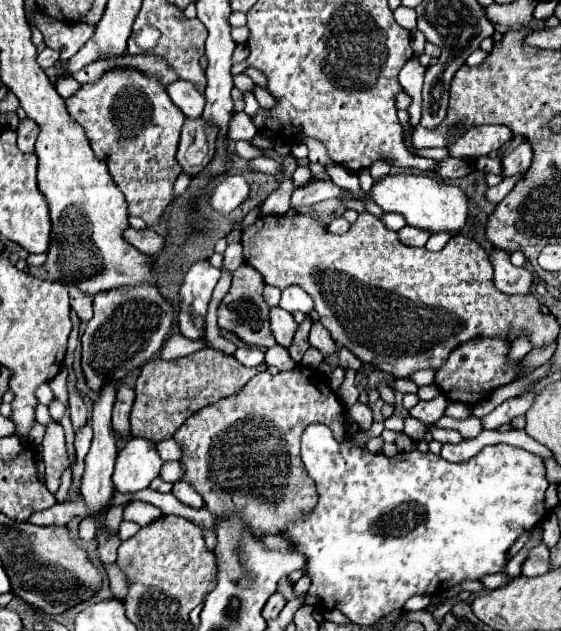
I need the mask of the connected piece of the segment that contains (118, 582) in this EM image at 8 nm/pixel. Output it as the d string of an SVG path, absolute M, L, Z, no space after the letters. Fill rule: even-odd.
M116 564L112 566L106 566L106 572L108 572L108 578L110 578L110 588L112 588L112 594L116 594L116 598L124 598L126 592L128 592L128 584L126 584L126 576L124 572L120 572L120 568Z

